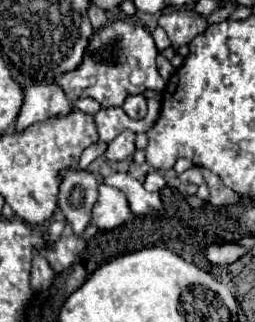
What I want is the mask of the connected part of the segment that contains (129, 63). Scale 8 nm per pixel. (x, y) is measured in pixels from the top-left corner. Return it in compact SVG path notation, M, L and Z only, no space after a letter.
M118 19L94 33L82 65L56 79L56 85L60 85L72 103L82 97L92 97L102 107L122 107L128 95L138 95L148 89L164 91L166 81L158 73L156 55L158 49L154 39L144 27Z

